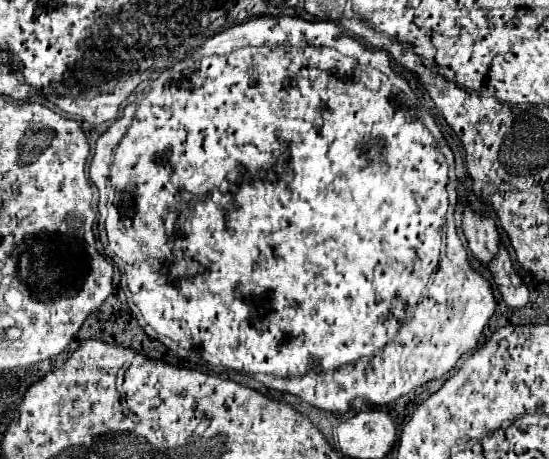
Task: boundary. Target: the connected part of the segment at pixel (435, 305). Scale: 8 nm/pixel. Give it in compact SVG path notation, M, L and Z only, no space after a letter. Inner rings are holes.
M256 16L244 24L222 30L200 50L196 50L192 58L186 56L168 70L169 72L163 74L156 72L150 80L140 82L120 106L118 118L111 122L92 126L78 116L64 115L59 109L61 116L76 119L89 144L96 146L90 164L90 178L102 194L110 192L106 196L106 206L98 206L99 241L104 246L107 257L126 276L128 290L124 292L129 308L151 338L164 344L175 355L188 356L189 359L192 350L200 354L208 364L248 374L269 389L278 390L273 387L284 380L286 390L280 392L300 396L304 402L326 412L348 412L354 398L364 398L372 404L388 404L408 394L416 386L448 374L456 366L460 356L470 352L478 344L488 318L496 310L492 286L468 264L466 250L454 221L457 194L446 192L446 158L438 150L428 128L418 120L414 104L416 98L410 90L406 90L409 84L403 74L392 70L391 58L387 52L362 46L356 38L348 36L342 26L330 20L306 22L302 18L290 16ZM342 46L346 56L338 52ZM356 60L372 68L364 68ZM122 120L128 120L126 130L122 130L120 126L124 124Z

